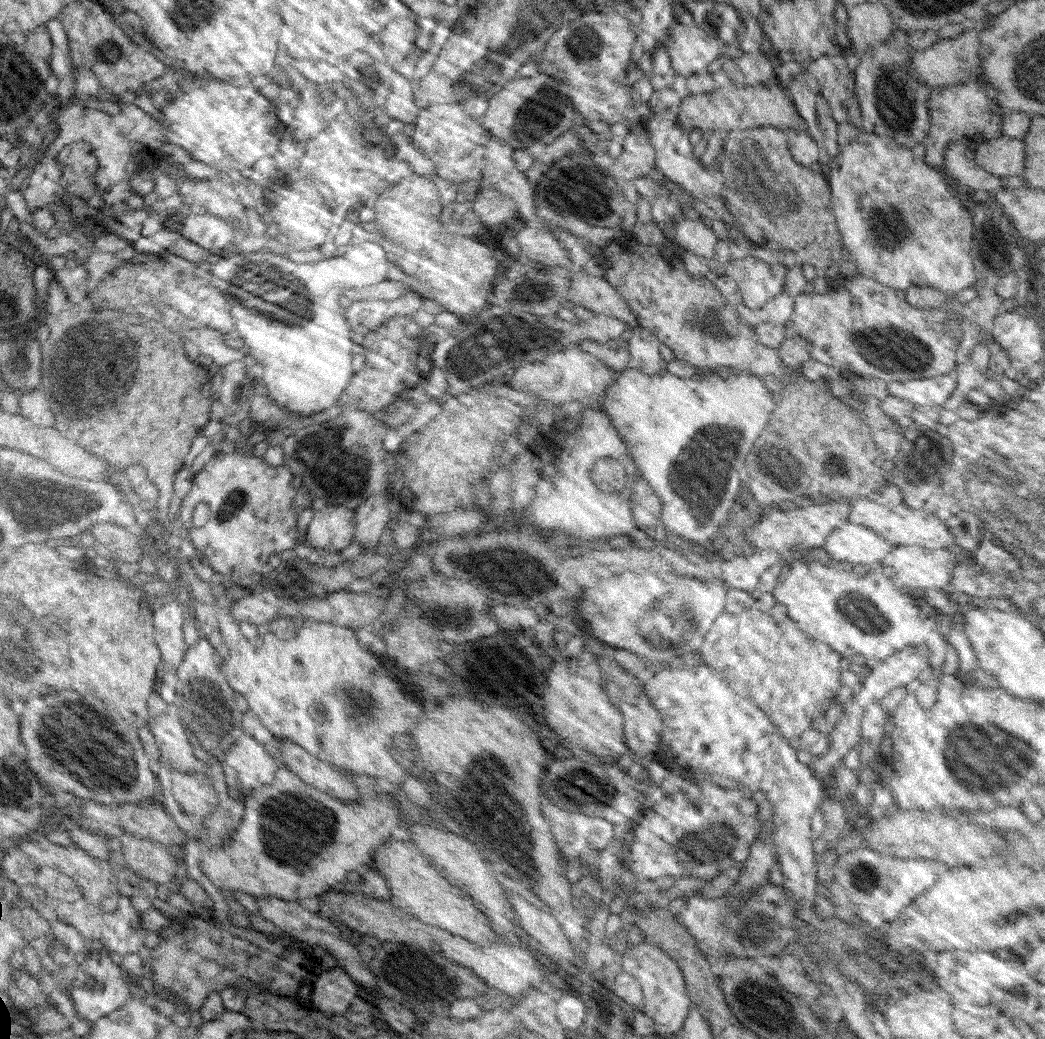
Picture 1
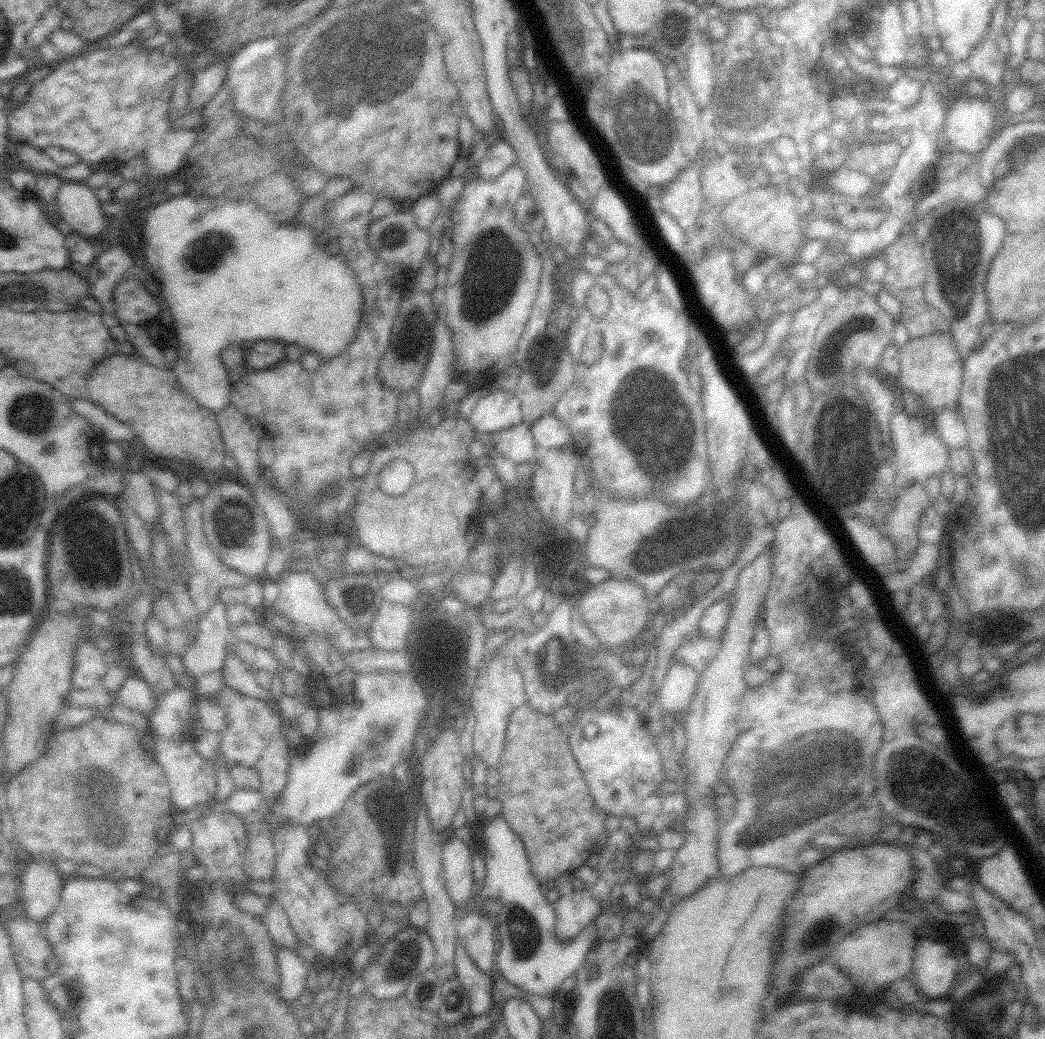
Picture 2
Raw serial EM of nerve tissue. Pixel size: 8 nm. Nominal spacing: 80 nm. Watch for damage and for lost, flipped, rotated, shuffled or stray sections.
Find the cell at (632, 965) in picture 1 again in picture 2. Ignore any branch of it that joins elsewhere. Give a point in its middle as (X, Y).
(972, 806)

